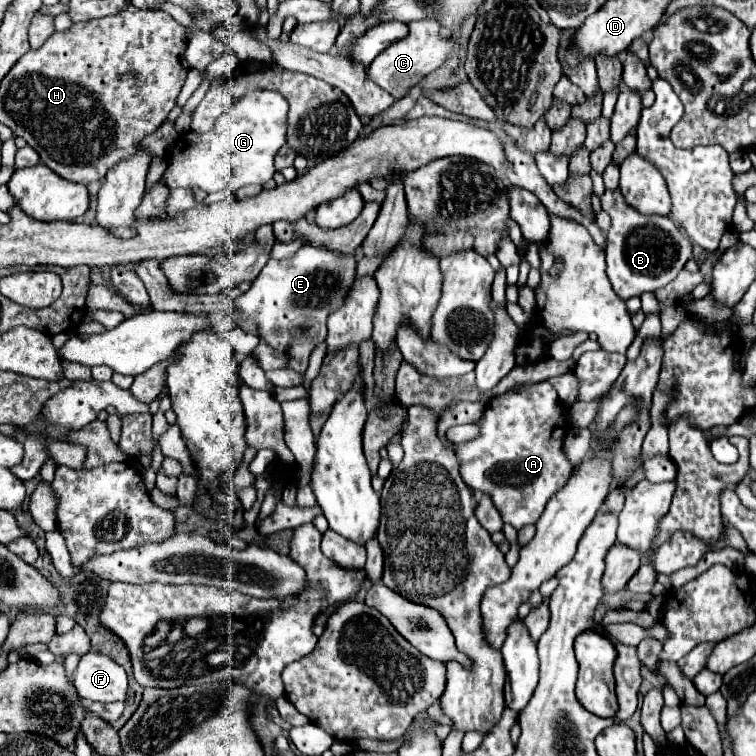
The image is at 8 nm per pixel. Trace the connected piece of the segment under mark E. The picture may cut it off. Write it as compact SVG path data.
M304 246L288 260L268 260L260 278L236 300L236 306L244 318L258 324L266 344L292 358L288 368L306 372L310 352L326 338L328 314L342 306L354 276L356 260L352 256Z

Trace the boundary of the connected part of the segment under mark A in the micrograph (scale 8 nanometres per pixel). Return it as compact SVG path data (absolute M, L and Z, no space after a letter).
M548 382L522 388L522 392L504 392L494 396L478 420L480 438L458 444L462 462L460 474L476 492L488 492L502 514L502 520L514 528L536 524L546 502L566 484L572 464L564 454L568 434L568 412L556 390Z

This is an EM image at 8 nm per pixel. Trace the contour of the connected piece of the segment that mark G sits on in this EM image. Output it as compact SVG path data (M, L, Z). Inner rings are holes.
M256 90L248 92L240 102L216 118L214 128L204 134L186 132L182 134L182 140L168 152L168 168L162 176L162 182L168 184L168 188L202 188L206 194L226 192L226 198L236 197L236 192L242 186L259 185L264 189L264 182L268 182L274 176L274 156L276 152L286 144L286 112L288 102L284 96L272 90Z

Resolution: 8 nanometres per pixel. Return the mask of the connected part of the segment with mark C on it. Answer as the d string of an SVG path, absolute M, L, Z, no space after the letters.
M422 18L418 22L408 22L408 34L406 38L400 38L398 42L392 42L374 62L368 66L368 80L390 92L392 96L404 98L410 88L414 88L424 76L434 72L452 50L452 42L448 38L448 32L440 26L434 18Z

